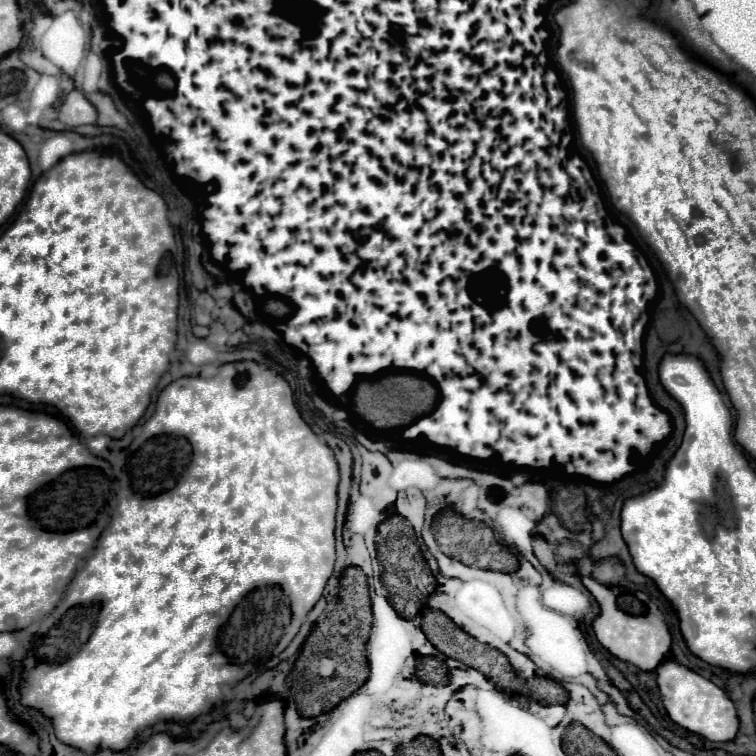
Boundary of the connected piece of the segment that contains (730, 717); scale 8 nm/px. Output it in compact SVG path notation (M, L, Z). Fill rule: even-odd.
M668 657L656 667L656 685L660 689L660 699L666 707L668 717L680 727L698 733L710 741L732 741L736 737L738 731L736 707L726 697L726 693L712 681L704 679L702 675Z

